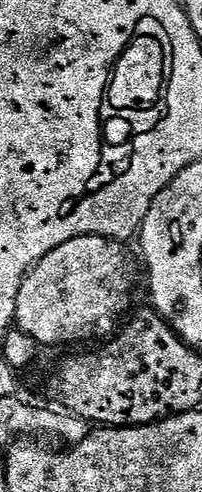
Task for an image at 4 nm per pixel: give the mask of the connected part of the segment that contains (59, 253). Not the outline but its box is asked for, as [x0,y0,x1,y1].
[17,234,135,346]

